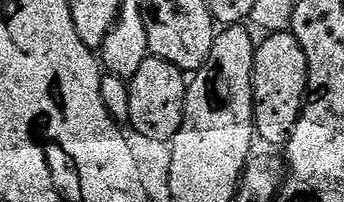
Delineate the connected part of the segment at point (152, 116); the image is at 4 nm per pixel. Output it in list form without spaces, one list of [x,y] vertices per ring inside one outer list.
[[[149,56],[134,72],[128,82],[130,92],[130,116],[128,122],[144,138],[152,142],[171,143],[172,138],[182,128],[184,123],[184,105],[188,95],[188,82],[185,71],[179,70],[161,58]]]

